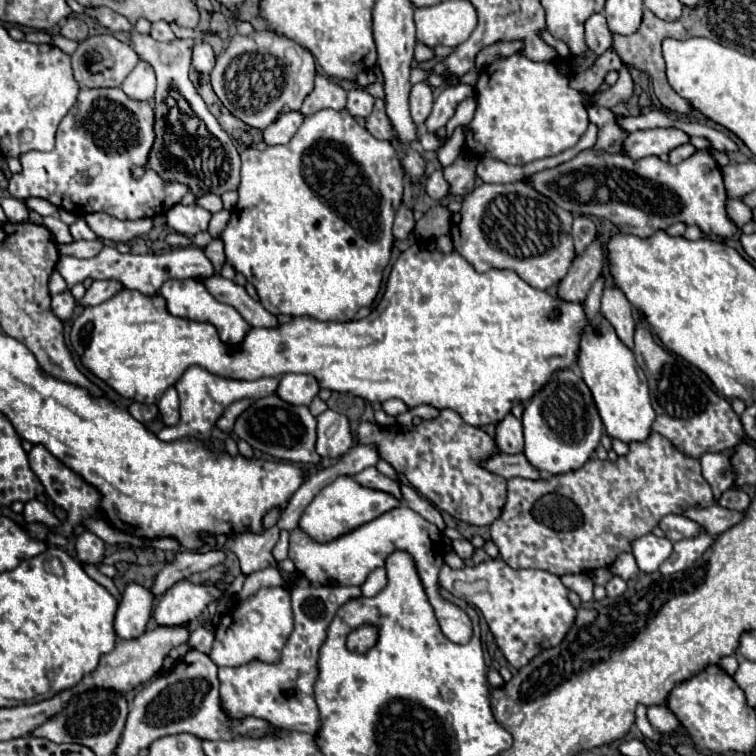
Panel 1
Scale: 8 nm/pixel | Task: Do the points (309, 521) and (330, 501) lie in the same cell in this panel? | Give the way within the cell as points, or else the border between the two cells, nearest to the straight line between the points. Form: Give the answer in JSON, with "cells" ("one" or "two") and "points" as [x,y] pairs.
{"cells":"one","points":[[320,517],[323,508]]}

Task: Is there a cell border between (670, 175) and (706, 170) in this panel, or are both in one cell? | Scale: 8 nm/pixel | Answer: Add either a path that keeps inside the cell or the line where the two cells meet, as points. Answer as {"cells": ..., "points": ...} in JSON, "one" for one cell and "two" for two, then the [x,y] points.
{"cells":"one","points":[[680,183]]}

